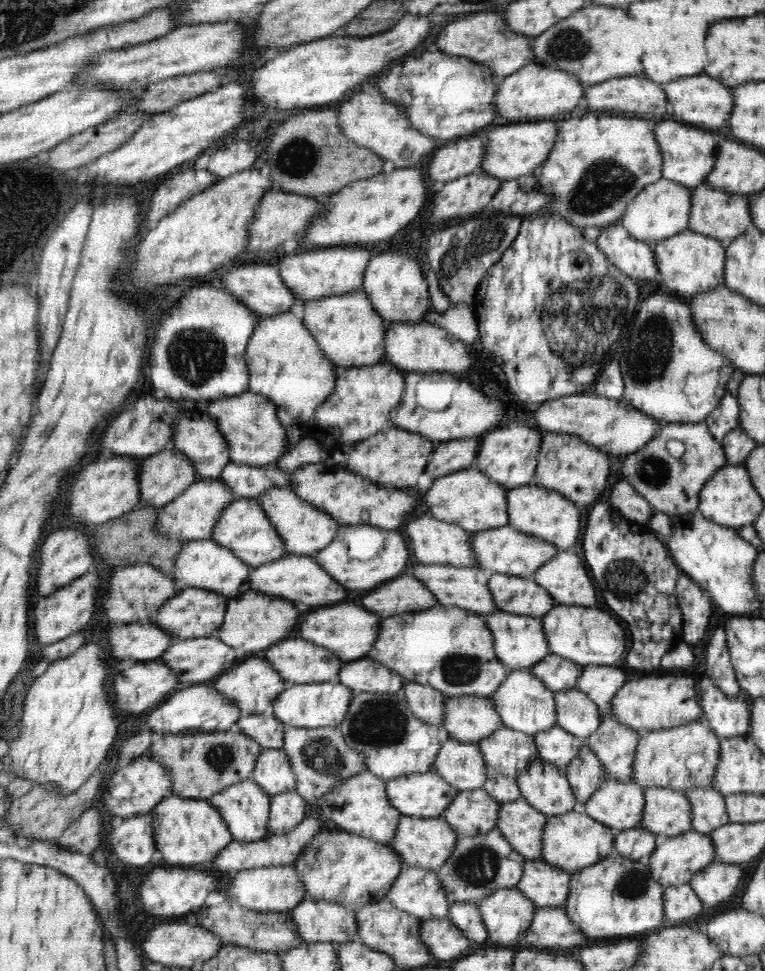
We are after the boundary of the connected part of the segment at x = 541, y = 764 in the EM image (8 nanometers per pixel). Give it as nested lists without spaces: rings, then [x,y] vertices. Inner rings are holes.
[[[536,758],[516,780],[524,801],[546,816],[562,816],[579,809],[566,772],[554,764]]]

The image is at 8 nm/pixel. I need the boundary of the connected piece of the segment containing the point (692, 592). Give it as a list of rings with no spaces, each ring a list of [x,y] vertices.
[[[684,573],[678,577],[676,592],[683,616],[683,641],[694,648],[700,640],[704,640],[712,616],[712,600],[700,585]]]

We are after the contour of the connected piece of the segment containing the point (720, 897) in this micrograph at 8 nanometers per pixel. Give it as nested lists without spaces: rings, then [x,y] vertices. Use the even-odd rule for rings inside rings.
[[[712,862],[692,875],[689,886],[705,907],[716,907],[740,888],[744,882],[741,864]]]

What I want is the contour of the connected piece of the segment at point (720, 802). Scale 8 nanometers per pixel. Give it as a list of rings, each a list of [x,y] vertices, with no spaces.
[[[713,787],[696,788],[686,792],[692,807],[692,830],[702,835],[729,823],[725,797]]]

